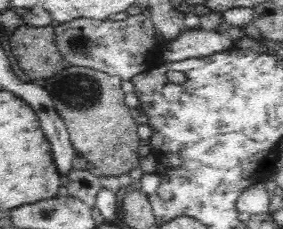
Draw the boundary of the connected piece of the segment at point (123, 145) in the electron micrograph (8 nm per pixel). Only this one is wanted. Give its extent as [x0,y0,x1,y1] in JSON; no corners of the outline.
[43,65,144,177]

